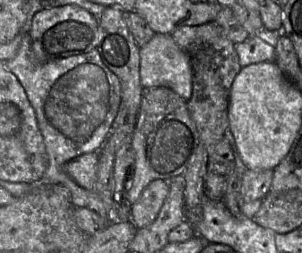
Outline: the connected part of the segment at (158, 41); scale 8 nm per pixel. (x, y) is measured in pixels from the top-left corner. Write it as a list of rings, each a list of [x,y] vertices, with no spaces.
[[[155,34],[145,45],[139,47],[140,82],[143,88],[167,87],[188,101],[192,95],[193,69],[190,56],[174,41],[171,34]]]

